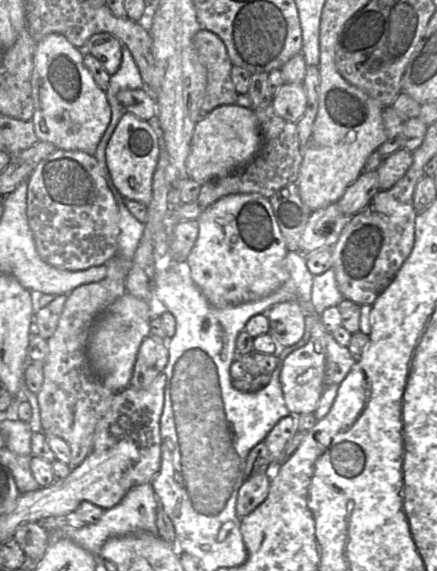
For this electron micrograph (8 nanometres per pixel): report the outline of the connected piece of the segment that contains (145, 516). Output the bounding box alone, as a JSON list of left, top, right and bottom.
[62,483,159,555]

